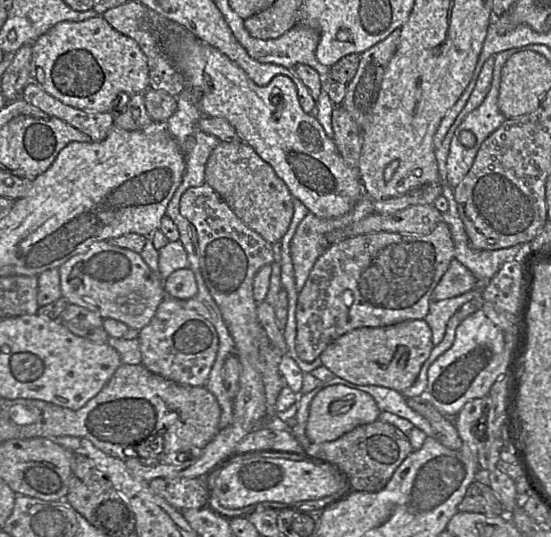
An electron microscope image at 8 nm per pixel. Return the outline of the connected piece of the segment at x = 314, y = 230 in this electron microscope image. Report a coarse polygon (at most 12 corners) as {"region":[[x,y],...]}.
{"region":[[365,193],[345,215],[308,213],[290,244],[299,292],[316,260],[330,246],[327,234],[374,213]]}

